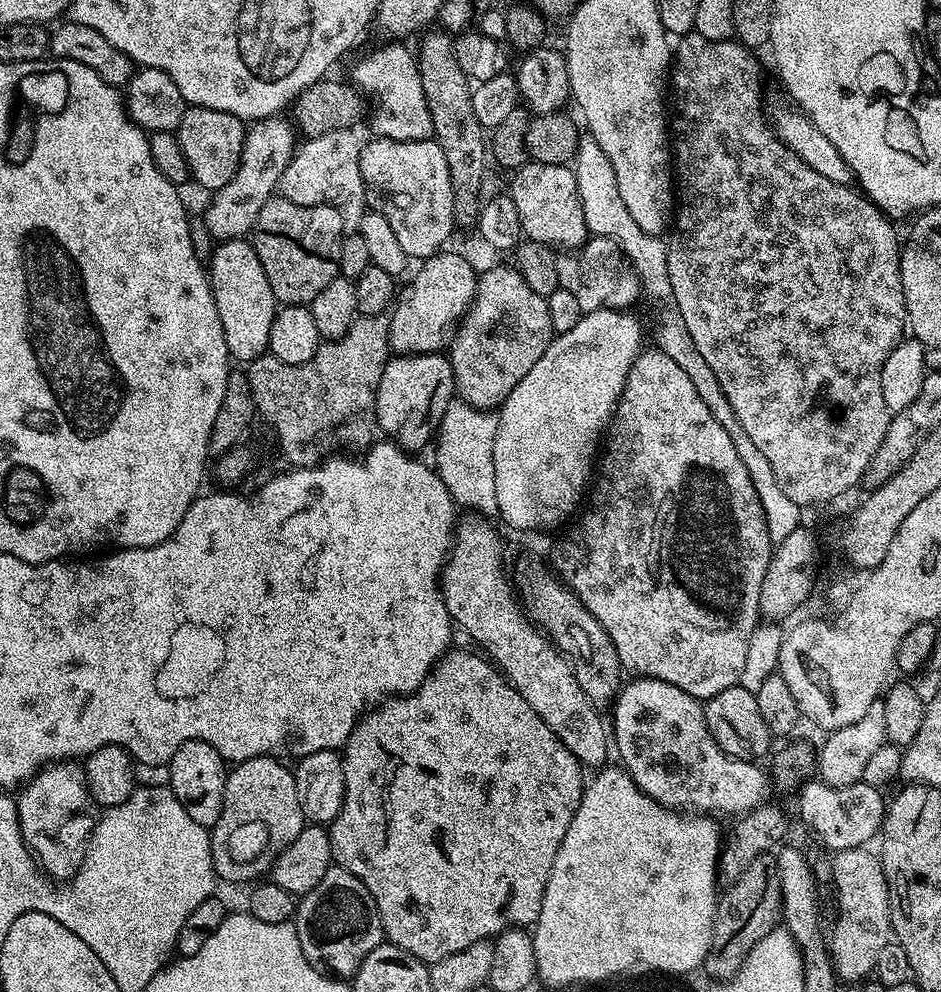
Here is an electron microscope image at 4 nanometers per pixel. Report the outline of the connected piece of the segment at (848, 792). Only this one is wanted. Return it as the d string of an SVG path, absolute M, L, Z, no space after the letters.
M812 778L799 789L800 794L800 820L820 839L820 844L824 848L829 848L829 853L835 854L842 850L851 848L863 848L871 845L879 837L880 830L884 826L884 814L886 811L886 796L881 789L870 786L866 783L851 784L835 788L824 783L819 778Z

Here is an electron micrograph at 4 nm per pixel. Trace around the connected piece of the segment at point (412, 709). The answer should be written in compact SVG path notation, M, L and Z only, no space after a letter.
M449 651L436 661L435 668L419 688L375 705L356 721L356 729L342 749L342 810L330 825L332 859L339 867L350 870L350 874L354 874L354 878L361 880L366 890L370 890L382 918L387 943L397 944L429 966L445 960L450 954L466 950L466 946L474 946L474 942L491 941L508 929L523 929L539 921L546 882L554 866L554 854L558 854L558 846L562 846L562 838L566 838L566 830L570 830L570 818L574 818L578 802L582 802L586 783L585 769L580 760L574 758L574 754L570 754L570 750L566 750L564 743L552 733L552 728L546 726L546 722L542 722L538 714L534 714L534 706L530 706L530 702L522 698L520 691L491 659L476 652Z

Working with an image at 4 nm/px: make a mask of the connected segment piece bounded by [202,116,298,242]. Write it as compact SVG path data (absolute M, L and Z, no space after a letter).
M272 117L253 123L244 133L242 158L234 178L226 182L217 192L211 193L212 201L202 212L213 241L239 240L247 237L256 226L258 210L280 187L282 170L290 162L298 147L298 133L283 117Z

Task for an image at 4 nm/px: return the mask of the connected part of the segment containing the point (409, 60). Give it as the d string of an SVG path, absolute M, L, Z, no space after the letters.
M384 42L381 48L368 52L352 68L351 83L361 93L376 92L376 105L371 105L373 137L381 140L414 142L433 139L434 124L423 94L417 57L413 49L403 48L400 42Z

